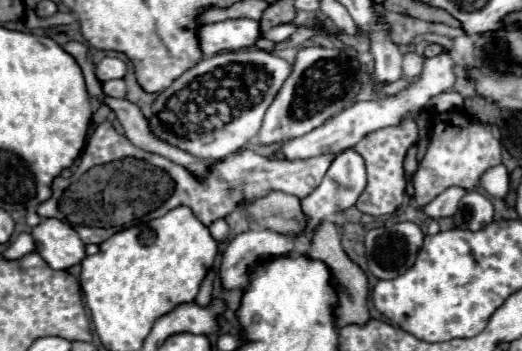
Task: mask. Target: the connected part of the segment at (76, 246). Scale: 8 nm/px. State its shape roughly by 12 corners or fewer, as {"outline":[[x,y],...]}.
{"outline":[[58,218],[32,228],[36,252],[54,270],[86,256],[76,230]]}

